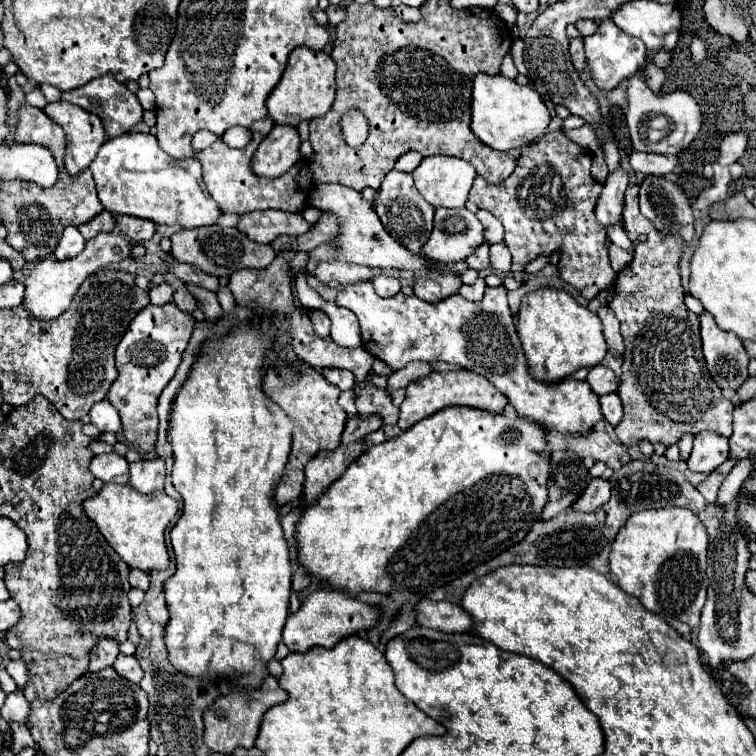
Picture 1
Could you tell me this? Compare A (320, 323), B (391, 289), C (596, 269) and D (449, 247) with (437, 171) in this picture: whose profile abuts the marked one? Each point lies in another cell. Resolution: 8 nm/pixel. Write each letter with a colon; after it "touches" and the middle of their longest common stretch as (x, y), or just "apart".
A: apart
B: apart
C: touches (471, 187)
D: touches (450, 207)

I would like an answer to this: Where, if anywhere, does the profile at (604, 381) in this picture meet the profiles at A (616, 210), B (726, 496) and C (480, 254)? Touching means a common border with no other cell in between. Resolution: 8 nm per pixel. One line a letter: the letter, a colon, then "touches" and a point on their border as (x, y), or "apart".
A: apart
B: apart
C: apart

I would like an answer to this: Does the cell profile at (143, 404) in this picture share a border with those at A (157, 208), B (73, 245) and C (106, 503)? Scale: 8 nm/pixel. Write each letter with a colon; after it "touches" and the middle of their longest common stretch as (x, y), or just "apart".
A: apart
B: apart
C: apart

